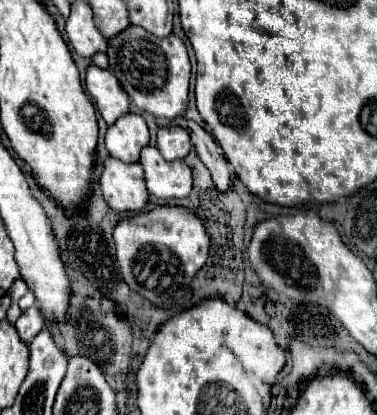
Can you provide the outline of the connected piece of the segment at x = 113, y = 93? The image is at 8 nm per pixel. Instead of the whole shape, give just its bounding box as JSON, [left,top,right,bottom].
[86,66,128,124]

